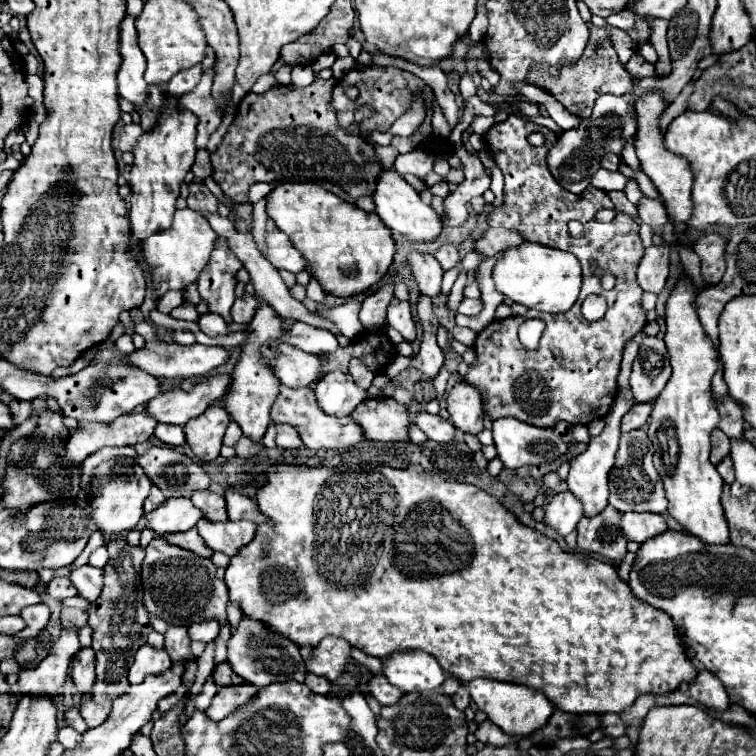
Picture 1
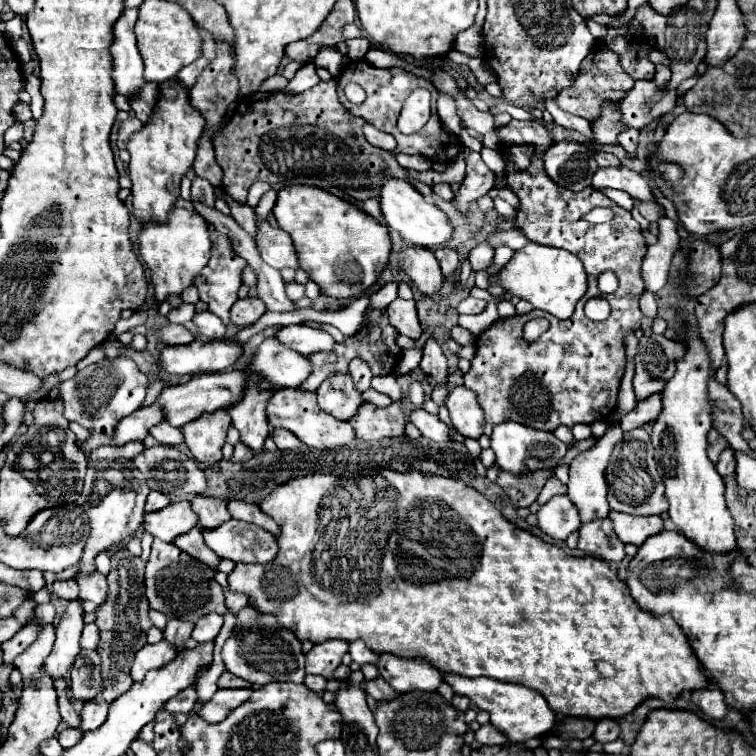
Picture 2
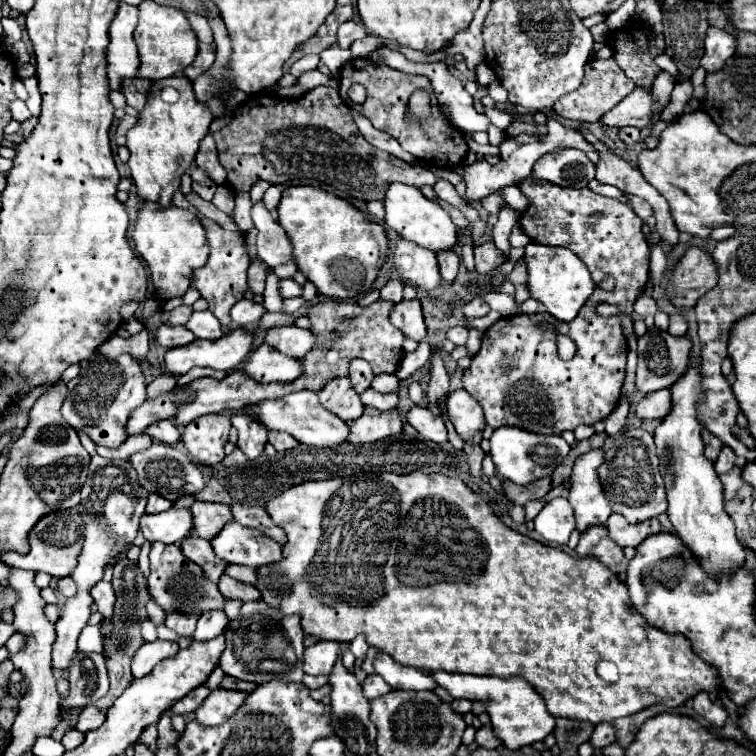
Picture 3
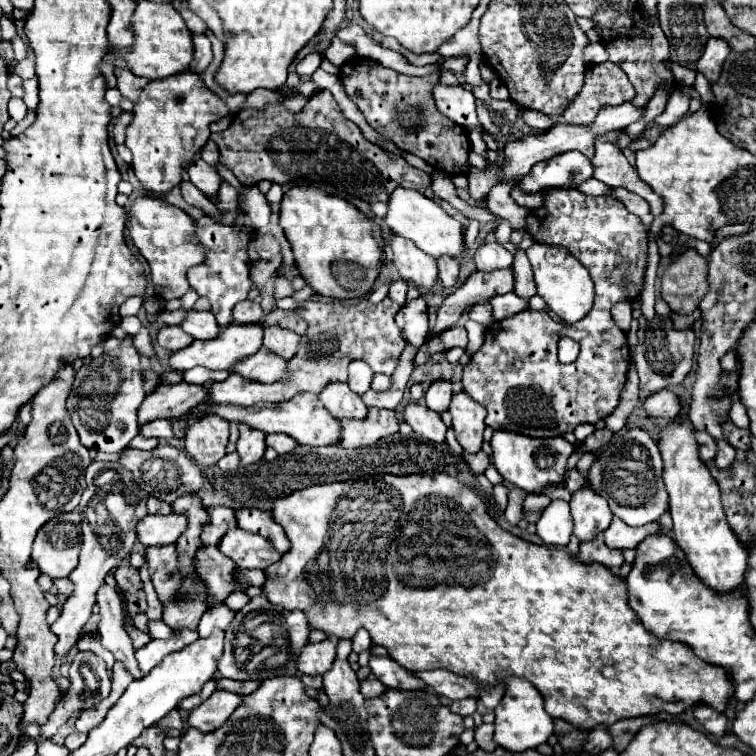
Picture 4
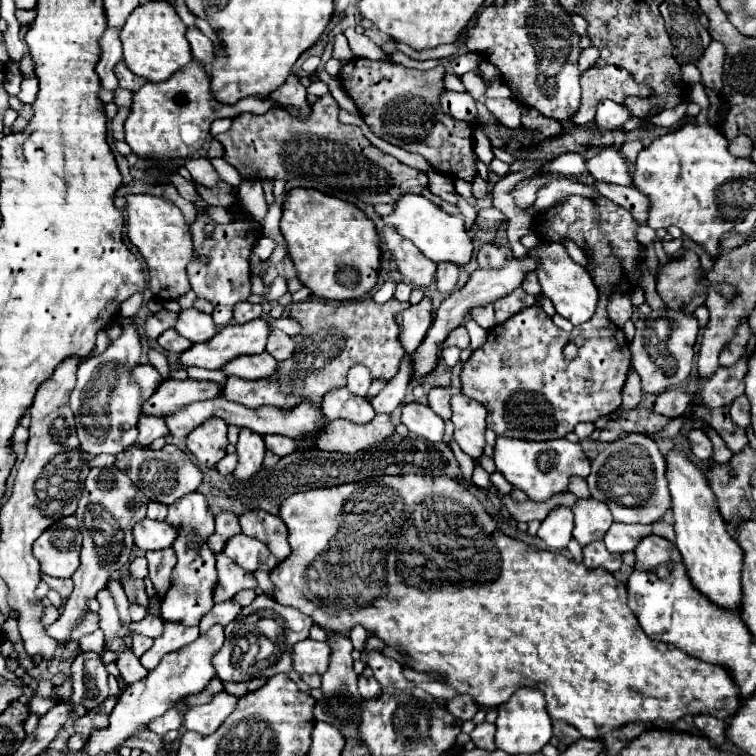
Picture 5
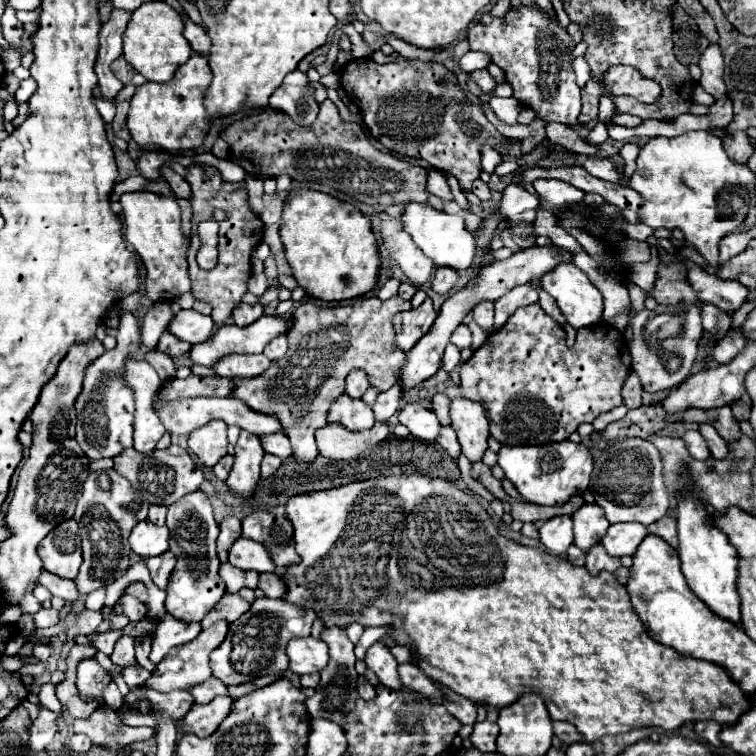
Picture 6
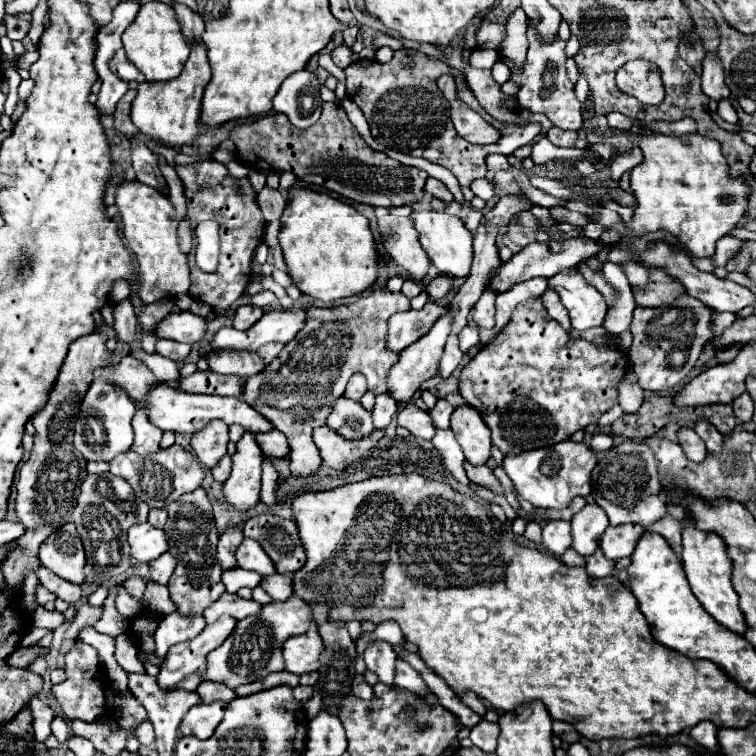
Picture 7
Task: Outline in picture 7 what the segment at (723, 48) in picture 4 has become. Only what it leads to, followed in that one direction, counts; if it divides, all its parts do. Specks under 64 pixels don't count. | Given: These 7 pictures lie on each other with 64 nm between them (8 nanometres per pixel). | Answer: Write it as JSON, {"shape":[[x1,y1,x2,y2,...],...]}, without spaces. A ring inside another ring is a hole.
{"shape":[[708,52,702,60,702,92,716,102,730,96,730,90,724,84,724,70,720,68,720,58,716,52]]}

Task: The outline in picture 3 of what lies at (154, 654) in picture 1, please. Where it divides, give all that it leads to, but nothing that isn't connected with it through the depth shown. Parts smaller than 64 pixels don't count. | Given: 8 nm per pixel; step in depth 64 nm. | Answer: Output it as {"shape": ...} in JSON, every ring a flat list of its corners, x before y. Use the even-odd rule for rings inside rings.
{"shape":[[156,640,150,644,142,644,140,650,132,658,132,676,142,678,146,676,156,664,160,664,164,658,170,658,178,652,178,642,166,642]]}

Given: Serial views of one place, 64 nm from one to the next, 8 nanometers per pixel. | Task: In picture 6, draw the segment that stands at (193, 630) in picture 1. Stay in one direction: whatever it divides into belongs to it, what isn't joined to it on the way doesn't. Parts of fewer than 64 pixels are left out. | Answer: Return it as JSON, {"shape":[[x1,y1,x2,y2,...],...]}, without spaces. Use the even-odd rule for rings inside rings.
{"shape":[[238,594,232,596,222,596,222,600,208,612,208,616,204,616,204,620,200,622,202,628,210,628,214,622,218,620,226,620,226,622,234,622,238,620,246,610,250,608,250,604,246,600,242,600]]}

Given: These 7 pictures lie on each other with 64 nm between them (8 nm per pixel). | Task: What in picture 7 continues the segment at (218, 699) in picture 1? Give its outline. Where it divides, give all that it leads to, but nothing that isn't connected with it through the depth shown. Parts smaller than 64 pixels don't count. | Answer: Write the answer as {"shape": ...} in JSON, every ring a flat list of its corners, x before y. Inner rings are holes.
{"shape":[[214,700,210,704,192,706,180,722,180,734,182,736,194,734,200,740,210,738,224,716,224,708,226,708,224,700]]}

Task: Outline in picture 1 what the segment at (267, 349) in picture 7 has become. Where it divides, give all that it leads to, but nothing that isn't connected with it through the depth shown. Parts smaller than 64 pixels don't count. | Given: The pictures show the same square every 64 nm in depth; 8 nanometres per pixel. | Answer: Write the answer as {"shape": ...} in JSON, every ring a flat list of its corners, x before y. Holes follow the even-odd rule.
{"shape":[[294,322,288,328,286,342,312,354,328,354,328,352,336,352,338,348,338,340,332,332,308,326,304,322]]}

